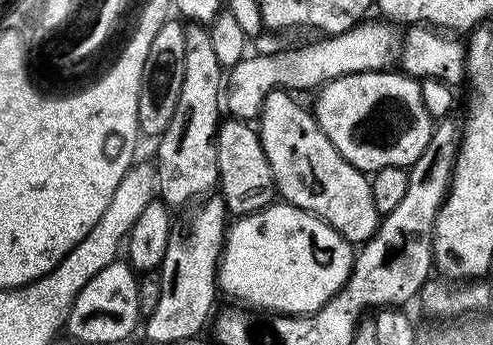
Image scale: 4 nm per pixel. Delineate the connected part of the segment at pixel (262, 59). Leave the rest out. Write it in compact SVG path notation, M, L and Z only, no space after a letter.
M364 19L342 34L324 36L297 49L246 56L230 68L227 77L225 107L228 114L237 119L253 121L260 116L262 102L269 91L279 88L313 91L339 76L386 70L392 64L392 57L394 60L396 56L399 35L396 35L396 28L392 24L381 19L371 20Z

